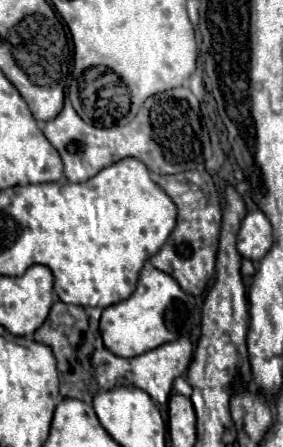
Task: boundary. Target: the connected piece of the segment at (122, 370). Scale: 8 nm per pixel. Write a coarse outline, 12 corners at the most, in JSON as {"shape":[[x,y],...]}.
{"shape":[[188,339],[128,359],[106,347],[90,363],[100,389],[138,387],[160,405],[192,361]]}

